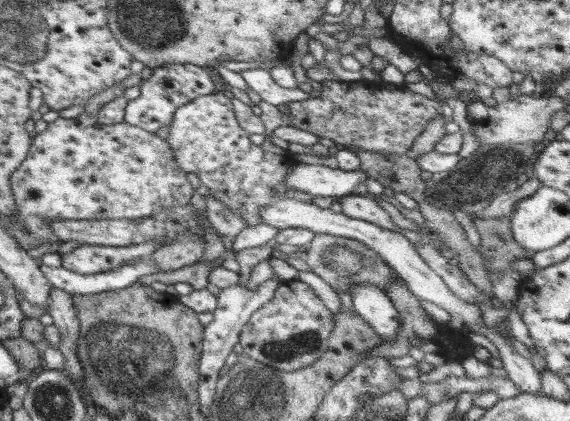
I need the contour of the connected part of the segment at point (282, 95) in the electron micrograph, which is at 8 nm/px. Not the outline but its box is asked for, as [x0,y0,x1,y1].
[240,68,309,107]

